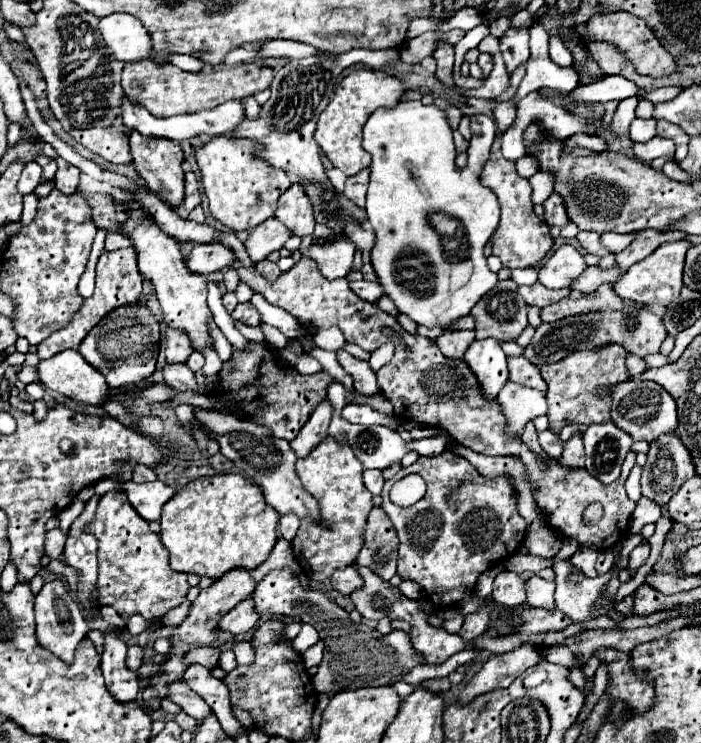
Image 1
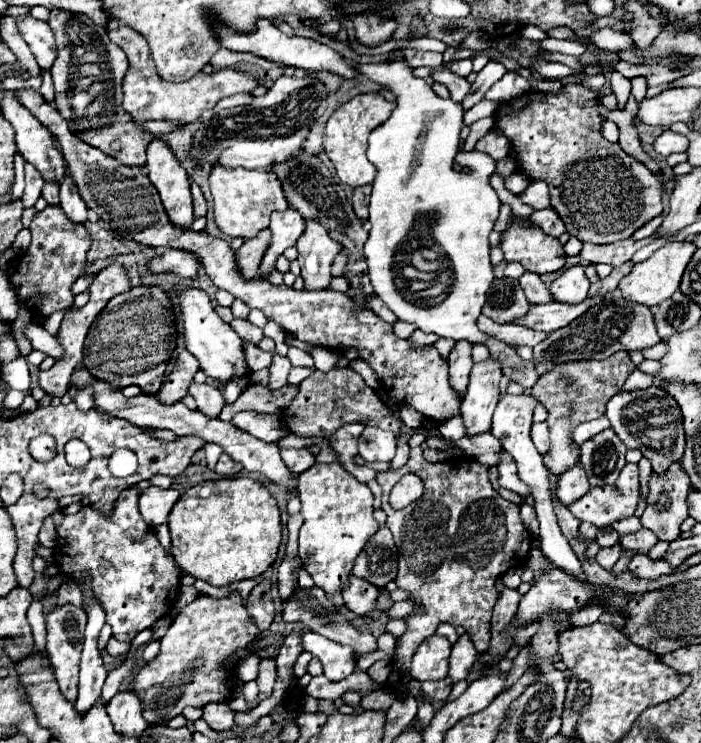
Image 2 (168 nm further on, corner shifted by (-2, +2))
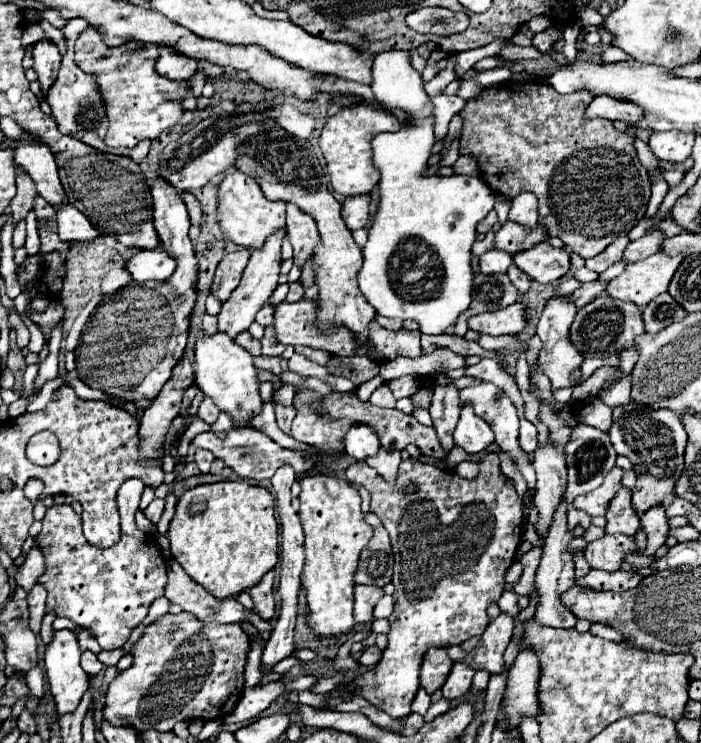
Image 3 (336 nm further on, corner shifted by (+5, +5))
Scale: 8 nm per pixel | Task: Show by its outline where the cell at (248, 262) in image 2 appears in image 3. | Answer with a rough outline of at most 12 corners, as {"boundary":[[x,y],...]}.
{"boundary":[[250,249],[226,253],[210,293],[220,303],[238,287]]}

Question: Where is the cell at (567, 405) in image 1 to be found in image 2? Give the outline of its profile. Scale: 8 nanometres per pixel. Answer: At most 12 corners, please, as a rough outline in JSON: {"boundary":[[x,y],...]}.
{"boundary":[[629,352],[557,364],[529,394],[547,408],[545,466],[579,460],[571,434],[605,414],[623,388]]}

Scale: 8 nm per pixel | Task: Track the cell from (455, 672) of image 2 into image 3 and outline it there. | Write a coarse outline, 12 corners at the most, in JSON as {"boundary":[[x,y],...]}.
{"boundary":[[454,663],[442,687],[444,699],[454,701],[470,691],[474,671]]}

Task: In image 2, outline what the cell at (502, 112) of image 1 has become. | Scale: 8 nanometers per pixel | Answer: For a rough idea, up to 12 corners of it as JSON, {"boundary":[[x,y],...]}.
{"boundary":[[497,126],[477,142],[475,148],[493,160],[509,154],[509,140]]}

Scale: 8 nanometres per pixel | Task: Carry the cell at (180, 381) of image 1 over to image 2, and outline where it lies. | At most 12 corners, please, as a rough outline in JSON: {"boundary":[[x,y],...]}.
{"boundary":[[191,382],[189,394],[197,408],[211,418],[219,416],[223,394],[207,384]]}

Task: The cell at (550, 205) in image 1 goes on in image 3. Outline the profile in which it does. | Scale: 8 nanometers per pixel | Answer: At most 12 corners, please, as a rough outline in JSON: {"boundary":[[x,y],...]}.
{"boundary":[[506,221],[494,239],[494,249],[508,255],[546,241],[538,225],[528,231]]}

